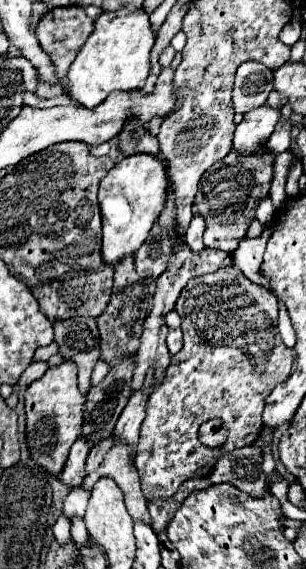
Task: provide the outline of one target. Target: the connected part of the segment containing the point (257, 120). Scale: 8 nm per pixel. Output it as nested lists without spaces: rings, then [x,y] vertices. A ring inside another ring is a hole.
[[[257,107],[243,115],[243,121],[237,123],[233,133],[235,153],[253,153],[261,143],[269,139],[279,121],[279,109]]]

